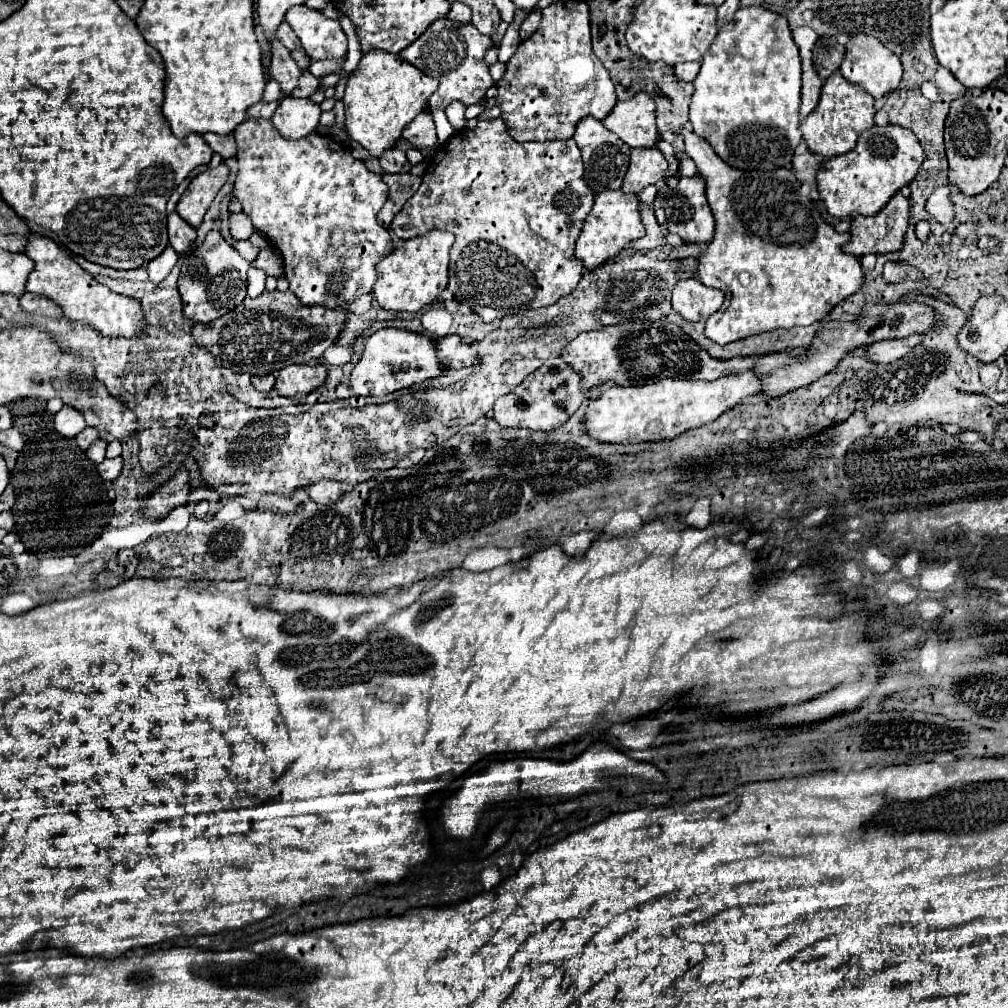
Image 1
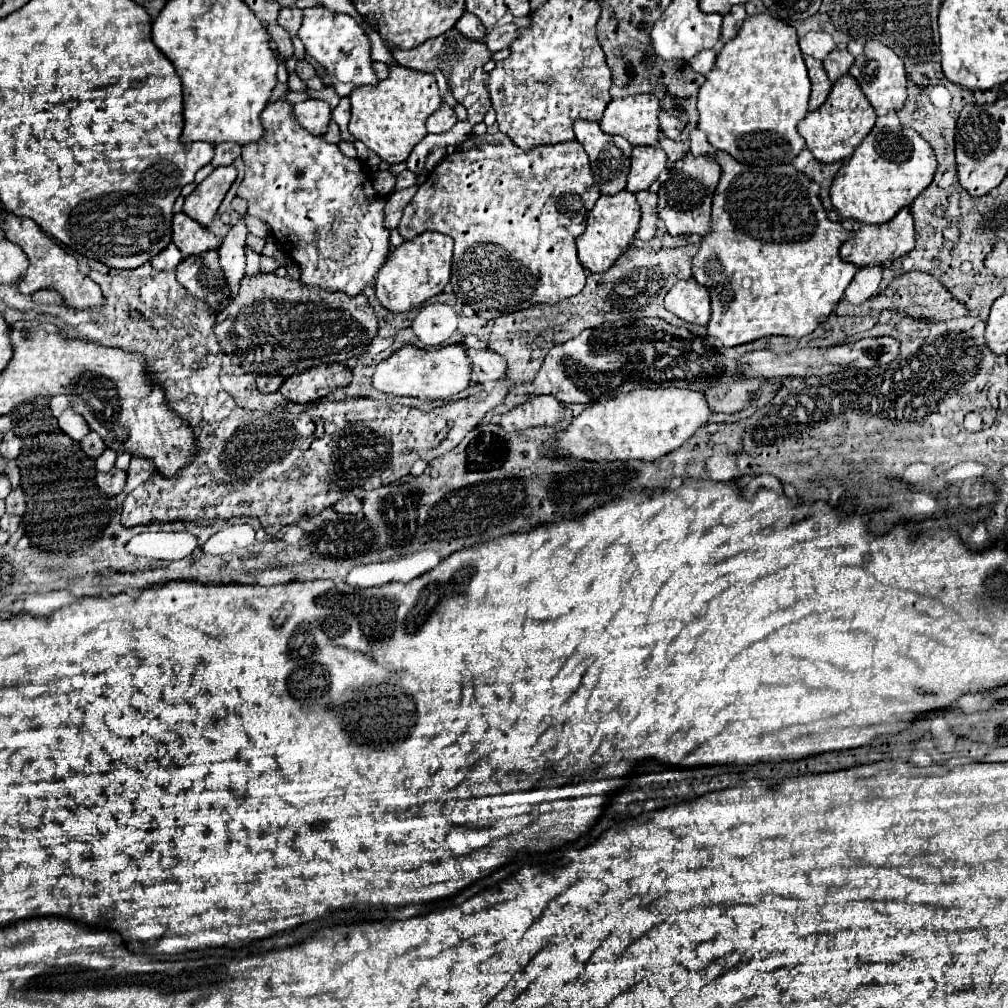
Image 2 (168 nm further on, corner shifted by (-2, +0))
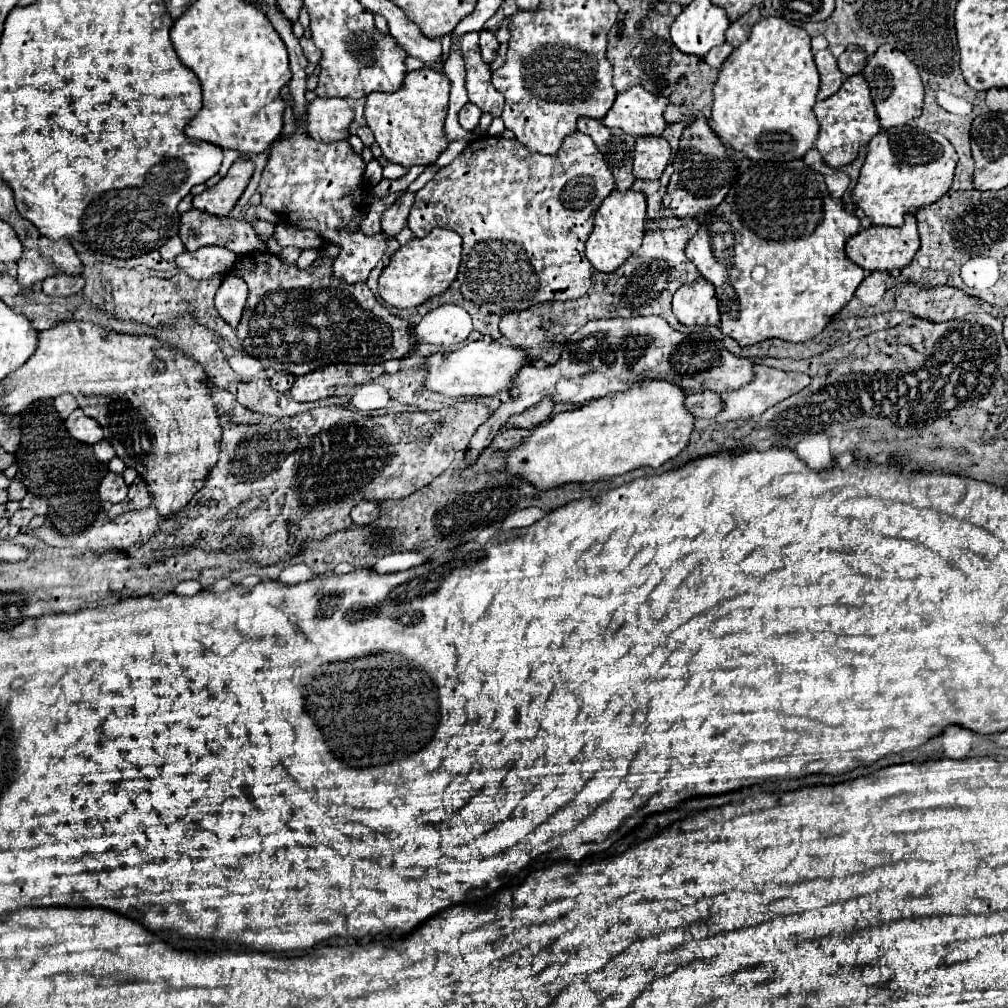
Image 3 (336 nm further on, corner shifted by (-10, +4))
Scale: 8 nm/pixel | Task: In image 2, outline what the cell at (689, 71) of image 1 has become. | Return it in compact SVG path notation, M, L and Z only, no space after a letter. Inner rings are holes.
M702 50L702 52L698 52L698 54L690 60L690 68L692 68L694 72L708 74L710 68L714 66L714 60L716 60L716 50Z

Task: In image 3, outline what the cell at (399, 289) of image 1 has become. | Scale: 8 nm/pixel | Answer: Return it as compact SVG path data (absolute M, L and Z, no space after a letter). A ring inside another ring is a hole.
M434 228L424 238L412 238L390 258L390 264L382 270L378 284L380 296L384 298L386 304L394 308L416 308L428 298L446 292L452 280L456 280L460 266L460 250L462 250L460 234L446 228Z

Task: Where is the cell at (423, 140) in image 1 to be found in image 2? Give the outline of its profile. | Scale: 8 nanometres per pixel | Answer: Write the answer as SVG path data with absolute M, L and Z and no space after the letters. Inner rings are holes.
M442 104L442 106L438 108L438 112L434 112L434 114L428 118L426 126L428 126L428 132L430 132L430 134L444 134L444 132L448 132L456 122L458 122L458 118L456 118L454 110L452 110L448 104Z

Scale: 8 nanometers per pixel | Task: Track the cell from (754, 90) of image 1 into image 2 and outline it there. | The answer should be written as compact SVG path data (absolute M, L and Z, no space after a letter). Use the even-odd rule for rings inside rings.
M756 14L746 18L738 36L726 42L718 52L716 64L698 94L698 128L708 134L708 140L716 150L728 152L742 164L788 164L804 148L804 138L798 134L796 126L808 112L808 96L810 80L804 66L804 56L798 48L796 30L768 14Z

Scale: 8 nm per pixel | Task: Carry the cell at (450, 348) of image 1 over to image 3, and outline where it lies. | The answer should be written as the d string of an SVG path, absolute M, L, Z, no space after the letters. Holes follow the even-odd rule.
M646 316L646 318L610 318L610 320L592 320L586 326L582 326L578 332L570 336L566 342L560 360L552 366L522 366L518 374L514 376L512 382L512 396L506 404L502 404L498 410L492 412L492 416L474 432L470 444L468 444L468 454L476 456L482 452L494 434L506 424L506 420L512 414L524 412L526 408L538 404L544 396L550 396L554 402L570 402L576 406L582 406L594 398L602 398L620 390L628 390L630 384L634 384L640 378L654 378L654 380L666 380L672 382L686 392L704 392L704 390L714 390L714 392L726 392L726 390L738 390L754 380L754 362L750 358L738 358L730 354L722 340L710 340L708 332L692 332L684 334L672 328L664 318L660 316Z

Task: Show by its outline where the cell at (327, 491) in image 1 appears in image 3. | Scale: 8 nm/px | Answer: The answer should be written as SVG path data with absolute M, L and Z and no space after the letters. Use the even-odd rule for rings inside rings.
M358 502L358 506L354 506L354 510L350 512L354 524L368 524L376 520L378 514L380 514L380 508L376 502Z

